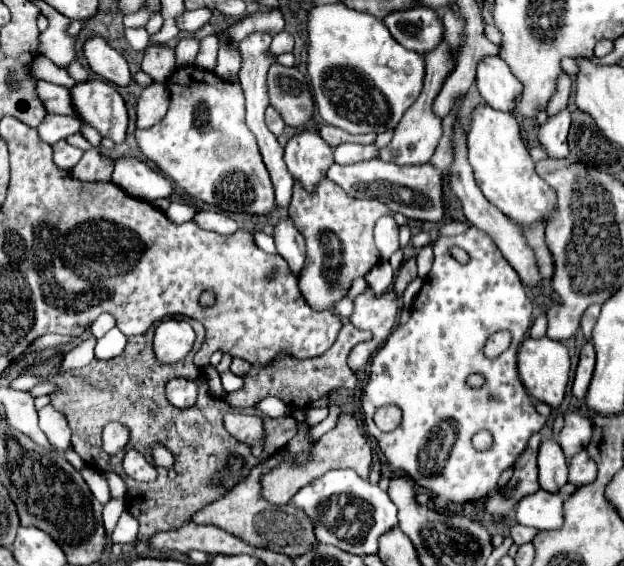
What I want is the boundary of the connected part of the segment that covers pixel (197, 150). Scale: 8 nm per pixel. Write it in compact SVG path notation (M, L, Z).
M196 66L176 70L166 86L170 90L170 108L162 122L152 128L136 130L136 142L144 156L152 160L170 180L174 180L188 196L216 206L222 212L266 216L274 210L274 190L268 170L258 152L254 134L244 122L244 92L238 84L218 78Z

